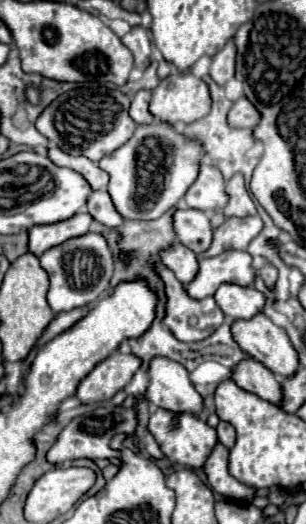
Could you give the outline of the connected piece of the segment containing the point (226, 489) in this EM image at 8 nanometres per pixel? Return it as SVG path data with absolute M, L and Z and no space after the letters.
M218 443L218 447L212 451L210 459L206 461L206 467L204 467L206 475L208 475L208 481L210 481L210 487L222 495L224 499L236 499L236 501L252 501L254 497L254 489L242 485L240 481L236 481L234 477L230 477L228 473L228 449L222 447Z

